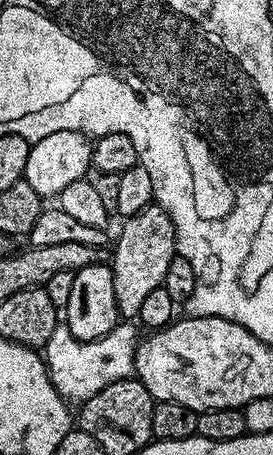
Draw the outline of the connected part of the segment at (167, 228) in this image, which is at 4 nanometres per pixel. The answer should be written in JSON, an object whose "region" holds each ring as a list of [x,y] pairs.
{"region":[[[151,203],[145,210],[137,214],[126,217],[122,221],[123,229],[119,232],[119,241],[115,244],[115,252],[110,257],[109,263],[113,272],[113,290],[117,290],[117,310],[120,317],[135,318],[138,317],[143,299],[152,292],[163,287],[165,270],[169,270],[169,262],[177,254],[175,247],[175,227],[171,221],[171,214],[163,209],[159,204]]]}

